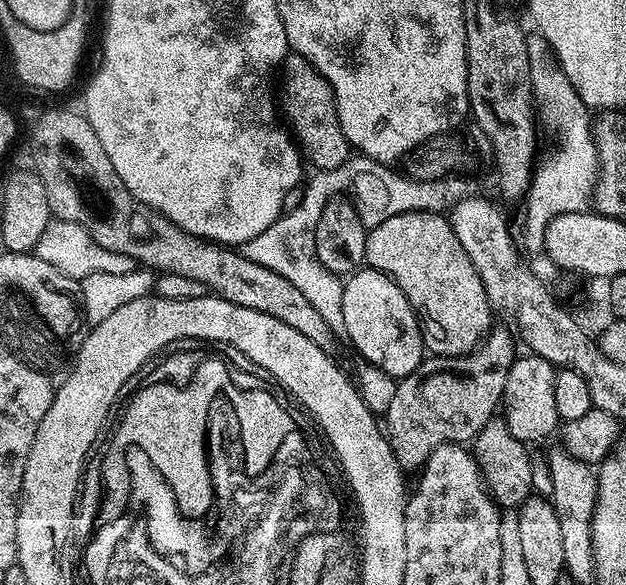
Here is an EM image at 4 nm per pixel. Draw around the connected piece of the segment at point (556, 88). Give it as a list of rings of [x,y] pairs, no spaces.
[[[533,30],[527,34],[526,55],[529,57],[532,97],[536,101],[553,100],[547,112],[555,116],[555,128],[561,132],[561,142],[567,147],[559,149],[553,158],[542,159],[538,163],[525,195],[527,220],[523,246],[525,250],[539,252],[544,249],[544,234],[553,219],[565,213],[584,212],[590,207],[599,176],[599,150],[595,144],[595,118],[590,107],[577,96],[576,89],[559,67],[555,50],[539,31]]]

